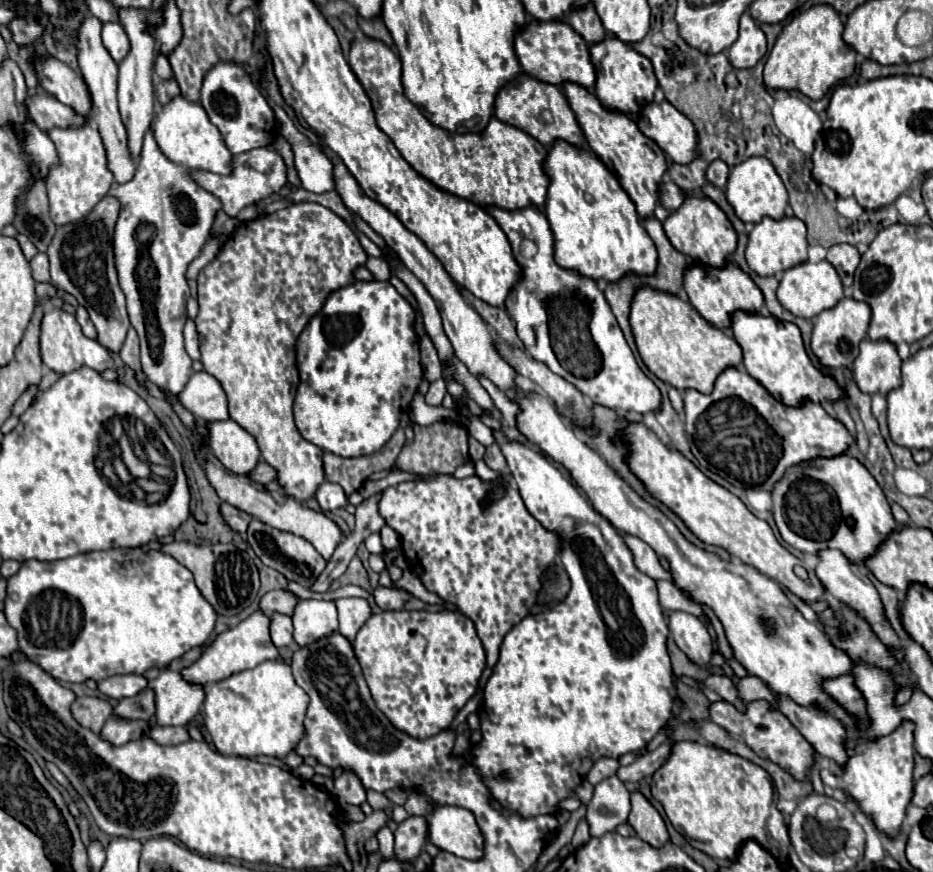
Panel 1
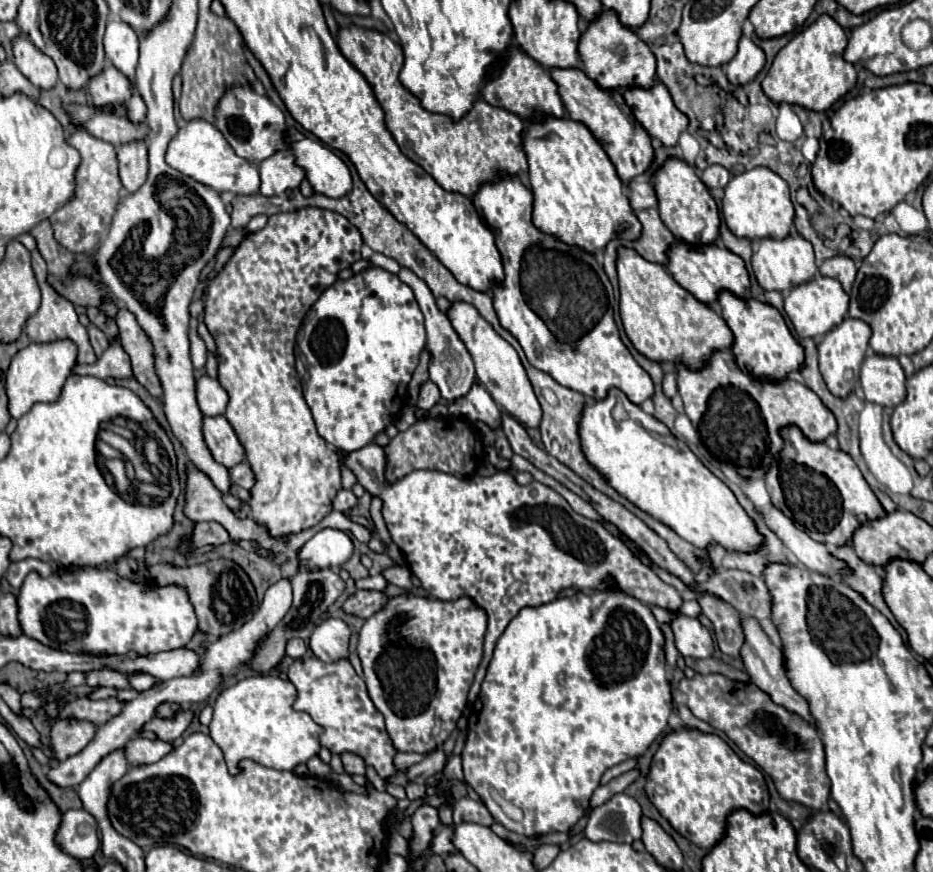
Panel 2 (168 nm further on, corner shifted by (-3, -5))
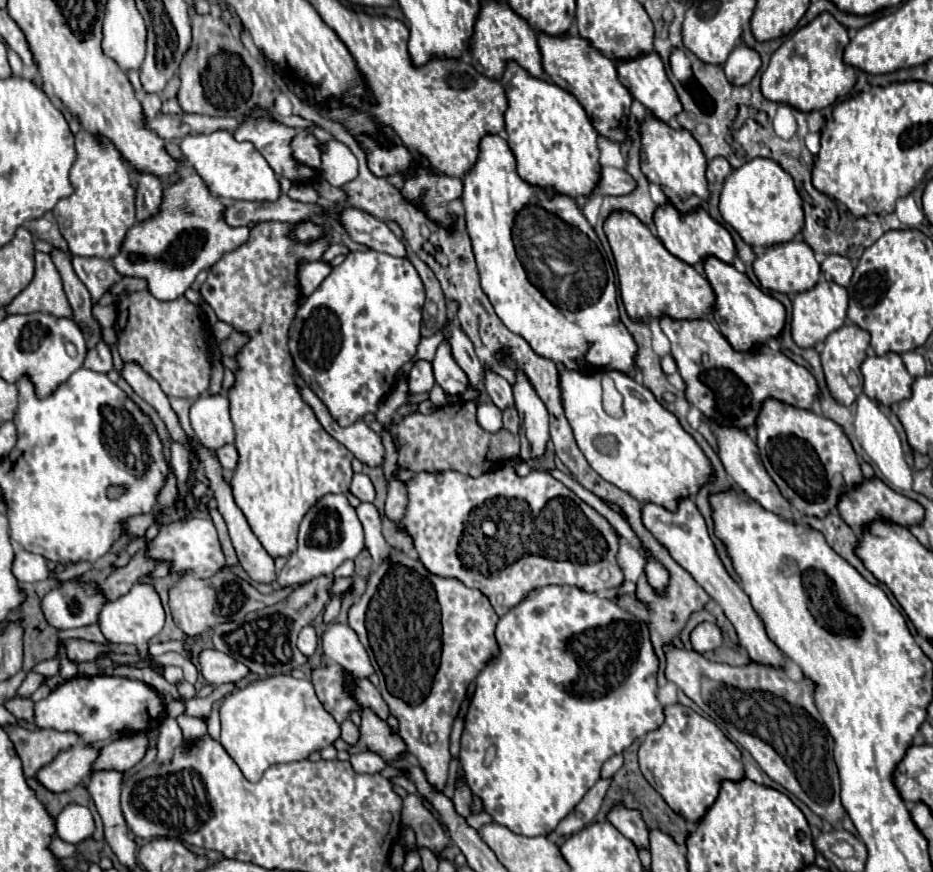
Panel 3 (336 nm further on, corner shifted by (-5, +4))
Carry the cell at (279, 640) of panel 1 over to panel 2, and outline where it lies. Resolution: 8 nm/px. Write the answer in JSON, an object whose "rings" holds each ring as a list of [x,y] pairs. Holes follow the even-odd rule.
{"rings":[[[293,638],[291,642],[287,642],[287,654],[291,658],[303,658],[307,654],[307,642],[301,640],[301,638]]]}

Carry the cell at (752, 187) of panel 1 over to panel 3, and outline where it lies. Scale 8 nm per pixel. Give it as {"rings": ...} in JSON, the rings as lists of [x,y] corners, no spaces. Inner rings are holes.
{"rings":[[[757,157],[731,171],[721,191],[719,211],[721,217],[751,247],[769,247],[791,241],[803,227],[801,197],[793,185],[791,175],[777,161],[763,157]]]}

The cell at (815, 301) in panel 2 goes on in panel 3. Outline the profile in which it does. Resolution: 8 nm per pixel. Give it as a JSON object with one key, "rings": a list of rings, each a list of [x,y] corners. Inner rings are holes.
{"rings":[[[821,279],[813,289],[801,291],[793,297],[793,319],[791,333],[799,347],[813,347],[817,341],[823,341],[831,331],[839,329],[847,319],[847,289]]]}

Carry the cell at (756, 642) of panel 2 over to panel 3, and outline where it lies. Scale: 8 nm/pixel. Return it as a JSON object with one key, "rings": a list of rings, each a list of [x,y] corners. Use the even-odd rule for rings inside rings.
{"rings":[[[683,499],[679,503],[679,509],[677,513],[671,513],[659,505],[653,505],[653,503],[647,503],[643,505],[643,523],[645,527],[669,549],[671,557],[691,573],[691,577],[711,595],[711,599],[715,599],[723,613],[727,615],[727,619],[733,623],[735,631],[737,631],[737,639],[739,639],[739,647],[747,651],[749,659],[751,661],[757,661],[761,665],[767,665],[767,667],[775,667],[775,669],[781,669],[785,665],[785,655],[779,651],[779,647],[767,637],[765,633],[765,627],[763,627],[763,621],[761,617],[755,613],[751,601],[749,601],[749,595],[741,589],[739,583],[735,583],[731,579],[731,575],[727,573],[723,561],[719,559],[719,553],[717,553],[717,547],[715,543],[711,541],[709,537],[709,531],[707,531],[707,525],[705,525],[705,519],[703,515],[699,513],[697,505],[691,501],[691,499]]]}

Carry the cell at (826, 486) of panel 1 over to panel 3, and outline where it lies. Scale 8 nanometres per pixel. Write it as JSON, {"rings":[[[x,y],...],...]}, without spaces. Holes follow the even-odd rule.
{"rings":[[[775,399],[765,401],[757,419],[757,447],[769,477],[789,503],[807,517],[829,515],[837,505],[837,497],[863,481],[861,465],[843,429],[813,411],[803,411]]]}

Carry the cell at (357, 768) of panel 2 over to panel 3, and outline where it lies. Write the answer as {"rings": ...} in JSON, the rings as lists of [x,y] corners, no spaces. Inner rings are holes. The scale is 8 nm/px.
{"rings":[[[351,721],[341,723],[341,739],[343,739],[347,745],[357,745],[357,737],[359,737],[359,729],[357,729]]]}

